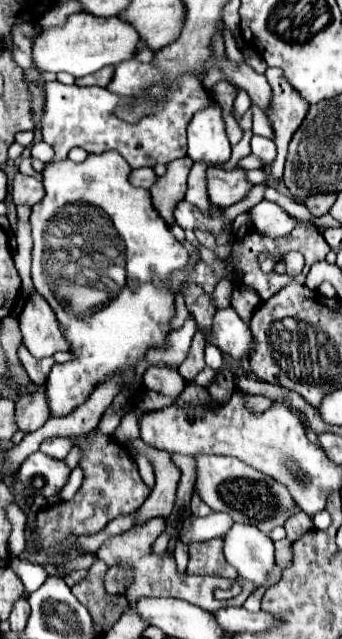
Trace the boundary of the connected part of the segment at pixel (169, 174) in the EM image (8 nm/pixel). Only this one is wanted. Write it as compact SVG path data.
M178 158L168 164L168 170L164 176L158 178L158 182L150 188L154 206L158 208L160 216L168 222L168 226L174 224L174 202L182 202L186 194L186 180L188 172L192 168L190 158Z

